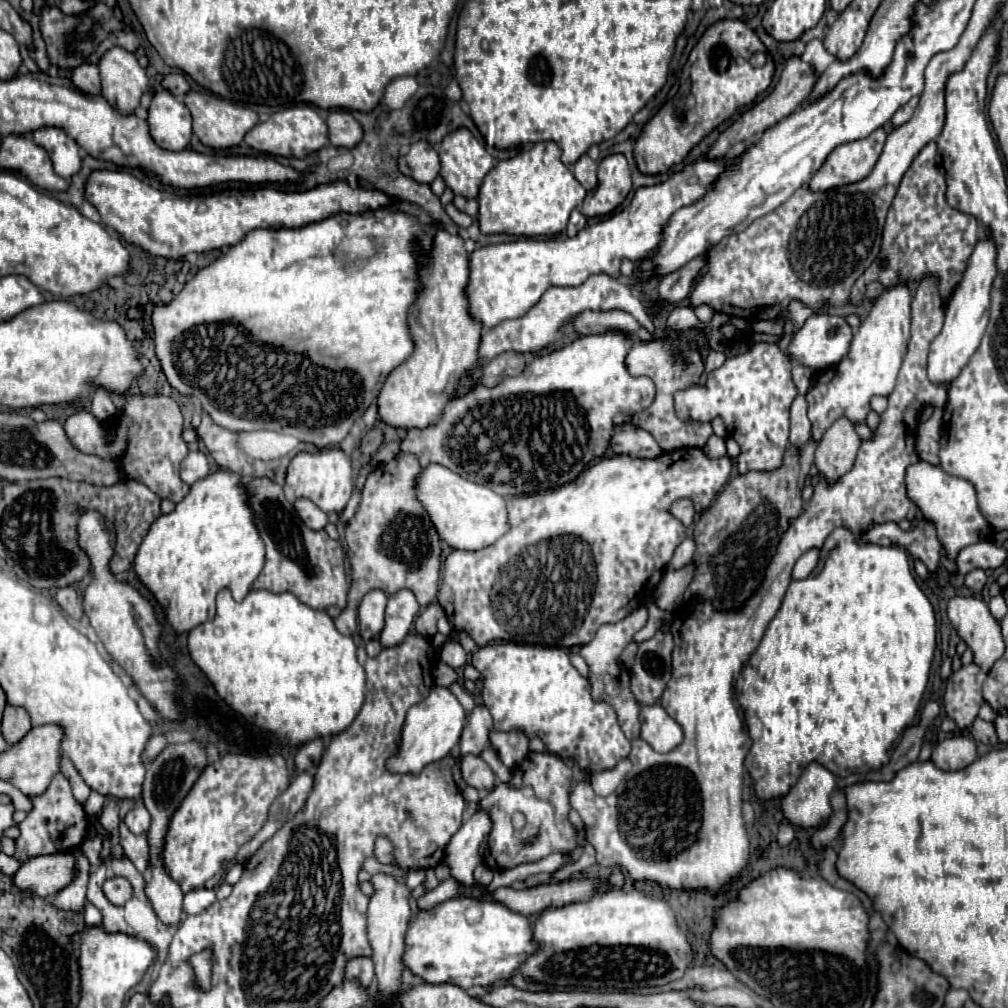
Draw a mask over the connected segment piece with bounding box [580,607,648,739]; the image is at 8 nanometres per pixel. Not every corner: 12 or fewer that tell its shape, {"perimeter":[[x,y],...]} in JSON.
{"perimeter":[[646,607],[602,625],[580,647],[592,697],[614,707],[626,737],[640,733],[630,673],[618,663],[648,621]]}

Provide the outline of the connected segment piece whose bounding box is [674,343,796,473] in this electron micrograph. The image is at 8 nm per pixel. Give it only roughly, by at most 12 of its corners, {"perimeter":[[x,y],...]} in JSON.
{"perimeter":[[756,343],[674,395],[684,423],[722,417],[738,471],[788,447],[792,365]]}

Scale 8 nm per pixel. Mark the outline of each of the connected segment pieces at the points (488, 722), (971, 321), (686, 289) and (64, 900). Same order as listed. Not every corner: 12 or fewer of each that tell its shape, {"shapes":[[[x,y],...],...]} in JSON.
{"shapes":[[[484,705],[466,717],[460,755],[488,747],[492,715]],[[980,239],[946,303],[928,375],[950,383],[990,319],[996,243]],[[706,255],[666,275],[660,299],[680,303],[706,265]],[[74,849],[76,875],[54,897],[64,911],[82,911],[90,863]]]}

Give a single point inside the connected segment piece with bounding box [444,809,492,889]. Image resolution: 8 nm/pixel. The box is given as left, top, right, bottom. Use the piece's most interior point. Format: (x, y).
(465, 851)

